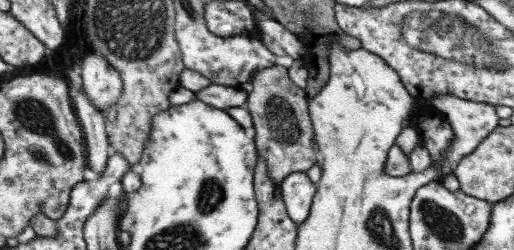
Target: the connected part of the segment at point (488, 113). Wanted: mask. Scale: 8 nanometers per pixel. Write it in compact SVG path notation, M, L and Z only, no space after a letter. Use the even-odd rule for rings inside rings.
M449 95L449 126L454 136L449 148L441 152L440 162L449 162L454 167L497 125L498 118L493 113L493 105Z

